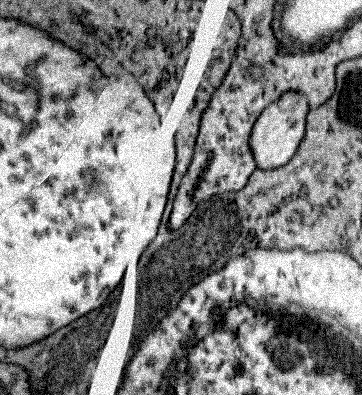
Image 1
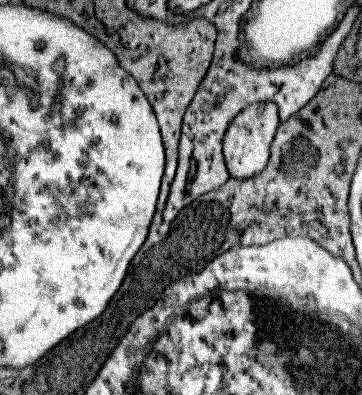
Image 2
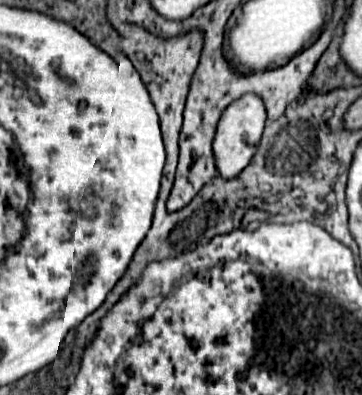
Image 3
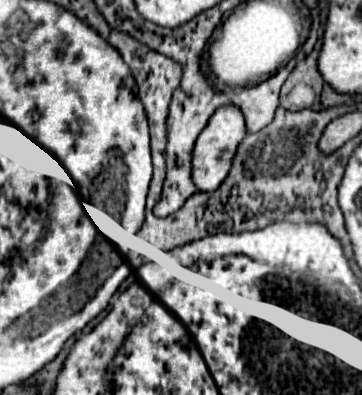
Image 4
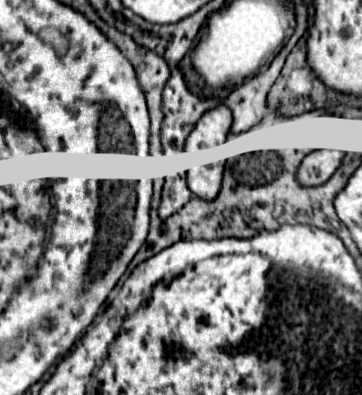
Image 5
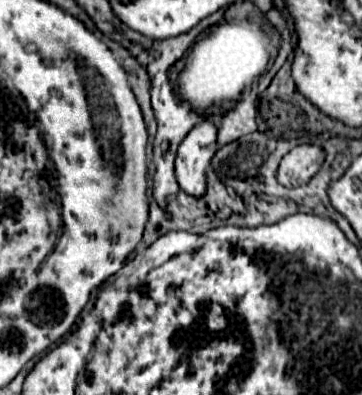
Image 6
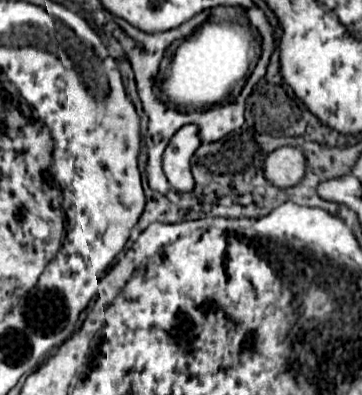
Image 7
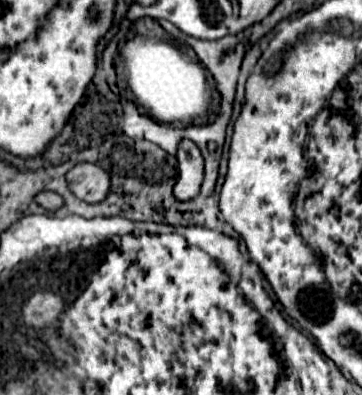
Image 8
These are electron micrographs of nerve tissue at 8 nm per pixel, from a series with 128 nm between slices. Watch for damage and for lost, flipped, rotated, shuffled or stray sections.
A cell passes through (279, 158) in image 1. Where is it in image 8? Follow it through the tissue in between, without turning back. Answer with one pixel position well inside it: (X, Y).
(190, 176)

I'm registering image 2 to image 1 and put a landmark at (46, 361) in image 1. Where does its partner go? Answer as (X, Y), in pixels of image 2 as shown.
(52, 372)

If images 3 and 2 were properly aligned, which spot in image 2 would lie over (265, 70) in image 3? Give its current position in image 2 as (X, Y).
(264, 78)

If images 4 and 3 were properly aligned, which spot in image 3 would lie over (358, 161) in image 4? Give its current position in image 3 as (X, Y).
(359, 159)

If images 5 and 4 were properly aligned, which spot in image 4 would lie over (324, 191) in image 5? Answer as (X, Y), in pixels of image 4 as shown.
(322, 175)

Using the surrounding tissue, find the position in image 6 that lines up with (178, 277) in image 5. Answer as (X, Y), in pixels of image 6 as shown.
(177, 270)

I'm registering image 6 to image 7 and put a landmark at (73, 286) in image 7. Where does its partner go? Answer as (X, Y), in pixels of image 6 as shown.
(72, 278)

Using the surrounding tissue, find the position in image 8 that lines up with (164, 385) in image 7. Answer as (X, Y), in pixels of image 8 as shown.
(196, 393)

